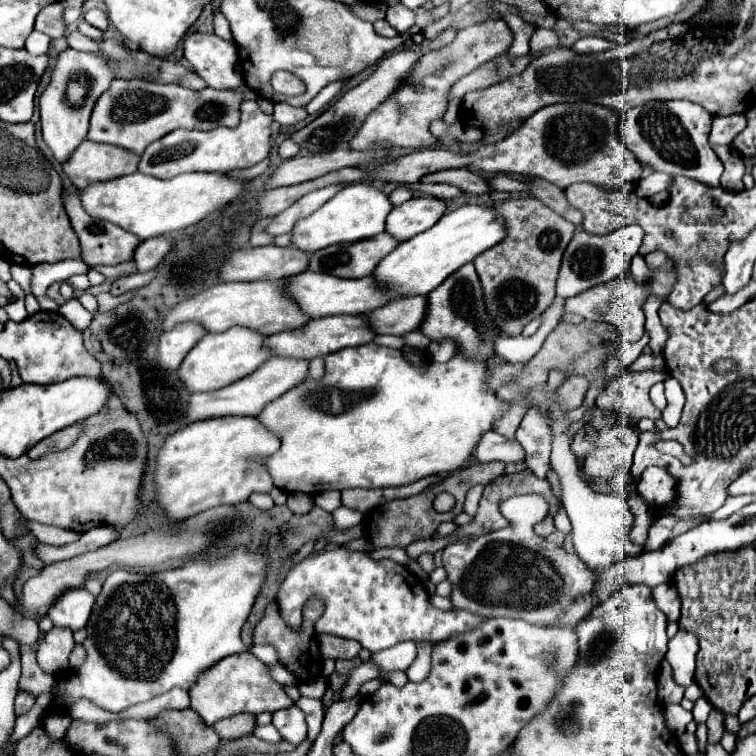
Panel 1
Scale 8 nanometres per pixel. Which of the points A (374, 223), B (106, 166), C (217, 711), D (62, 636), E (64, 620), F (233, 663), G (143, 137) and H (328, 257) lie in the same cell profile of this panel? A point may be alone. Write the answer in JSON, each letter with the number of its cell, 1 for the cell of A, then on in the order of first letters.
{"A":1,"B":2,"C":3,"D":4,"E":5,"F":3,"G":6,"H":7}

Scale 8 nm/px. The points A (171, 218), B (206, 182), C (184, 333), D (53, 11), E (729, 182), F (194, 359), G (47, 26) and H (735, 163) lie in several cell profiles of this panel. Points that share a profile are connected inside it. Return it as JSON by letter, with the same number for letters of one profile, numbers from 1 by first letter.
{"A":1,"B":1,"C":2,"D":3,"E":4,"F":5,"G":3,"H":4}

